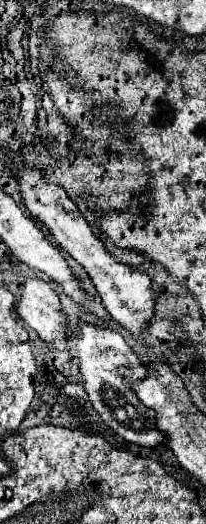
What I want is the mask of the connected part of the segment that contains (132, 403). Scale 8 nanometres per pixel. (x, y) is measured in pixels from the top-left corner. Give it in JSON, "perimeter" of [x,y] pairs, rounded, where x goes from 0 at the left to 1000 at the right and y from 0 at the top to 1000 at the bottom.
{"perimeter":[[[398,618],[359,653],[369,653],[359,668],[379,672],[379,683],[388,683],[388,714],[398,714],[408,740],[427,748],[427,760],[456,782],[485,790],[505,809],[612,844],[641,844],[670,851],[796,847],[816,832],[796,832],[767,821],[748,805],[757,786],[738,779],[709,779],[641,744],[650,729],[709,721],[709,702],[631,668],[612,649],[563,630]]]}

